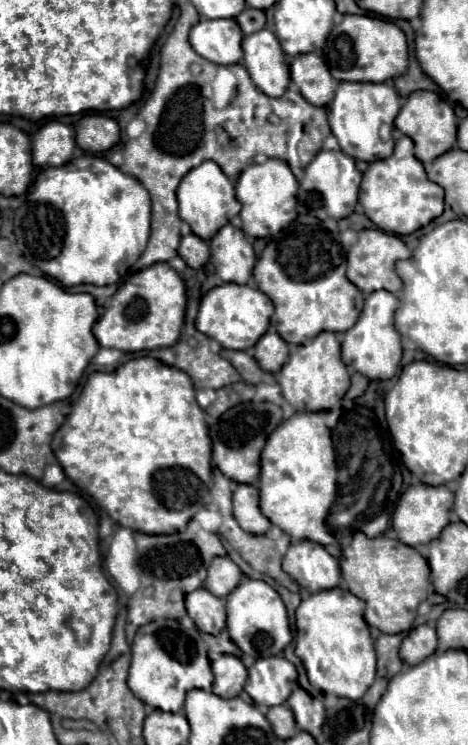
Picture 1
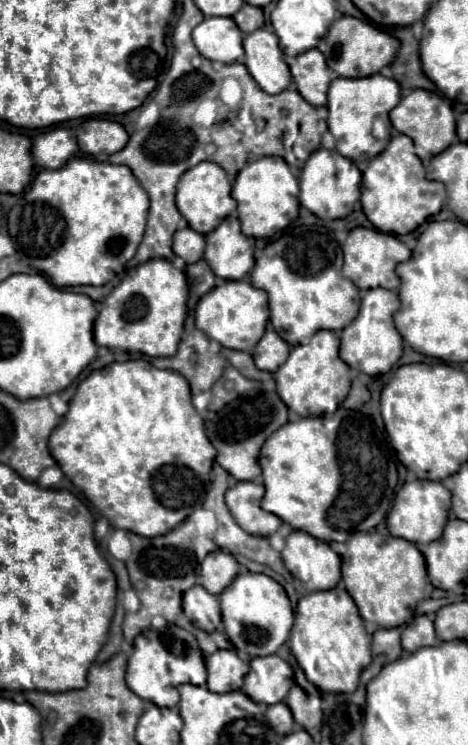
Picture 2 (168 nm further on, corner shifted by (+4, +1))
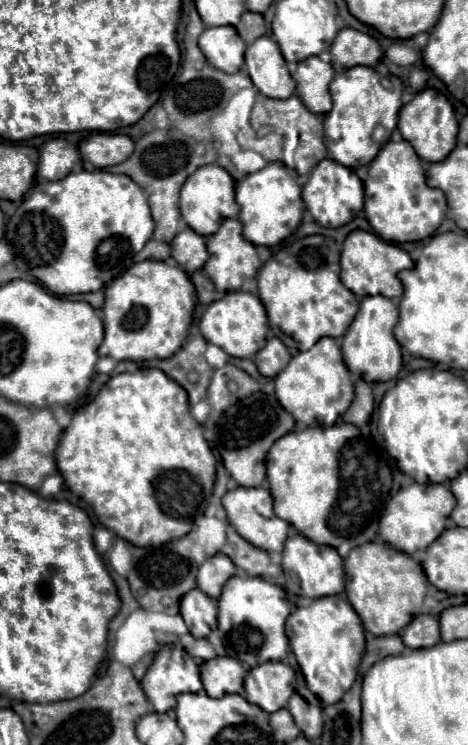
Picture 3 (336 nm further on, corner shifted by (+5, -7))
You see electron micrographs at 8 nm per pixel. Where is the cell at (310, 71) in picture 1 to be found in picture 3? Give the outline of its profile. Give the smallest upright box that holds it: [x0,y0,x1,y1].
[294,57,332,115]

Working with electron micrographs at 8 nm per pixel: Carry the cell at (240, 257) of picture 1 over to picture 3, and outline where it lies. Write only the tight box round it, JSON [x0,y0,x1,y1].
[204,219,262,291]

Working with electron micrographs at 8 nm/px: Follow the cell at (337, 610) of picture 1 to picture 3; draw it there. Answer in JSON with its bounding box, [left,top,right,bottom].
[288,595,364,703]

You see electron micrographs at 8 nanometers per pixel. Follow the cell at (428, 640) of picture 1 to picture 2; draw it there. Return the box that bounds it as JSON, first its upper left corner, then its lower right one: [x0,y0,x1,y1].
[401,615,439,653]

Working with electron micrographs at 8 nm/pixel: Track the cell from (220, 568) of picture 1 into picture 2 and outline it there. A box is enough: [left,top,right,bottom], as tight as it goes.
[199,549,239,595]

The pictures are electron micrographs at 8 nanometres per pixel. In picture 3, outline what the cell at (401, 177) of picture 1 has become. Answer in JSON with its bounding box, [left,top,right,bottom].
[364,141,446,243]

